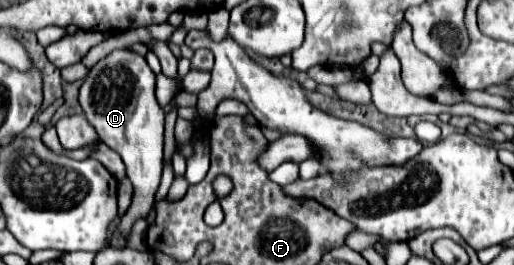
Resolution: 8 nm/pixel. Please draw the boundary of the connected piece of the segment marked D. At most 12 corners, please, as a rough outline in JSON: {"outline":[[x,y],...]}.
{"outline":[[115,49],[79,103],[135,187],[111,239],[123,249],[161,181],[165,115],[155,73]]}

